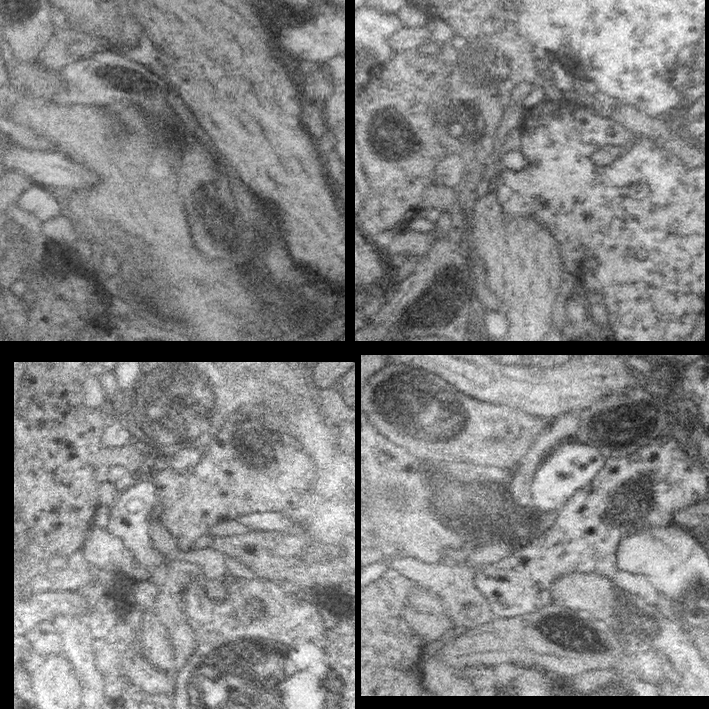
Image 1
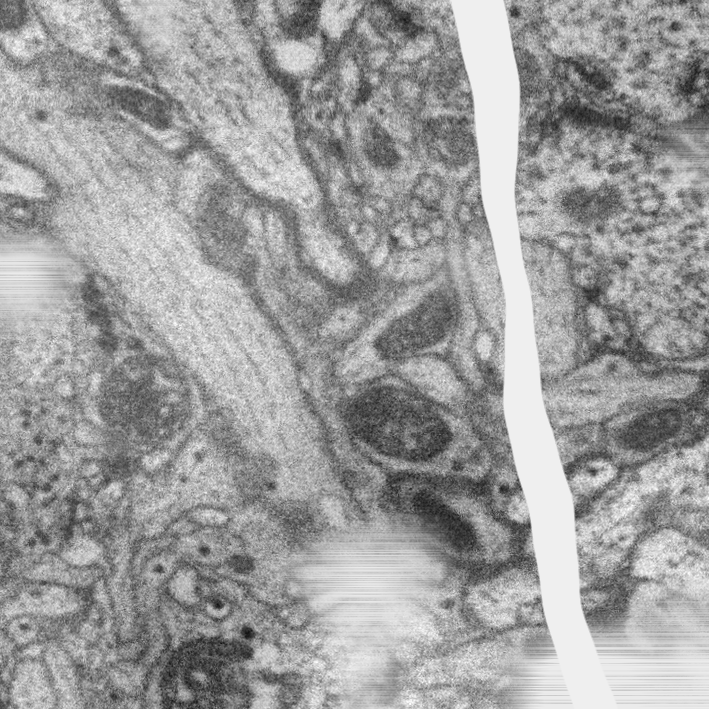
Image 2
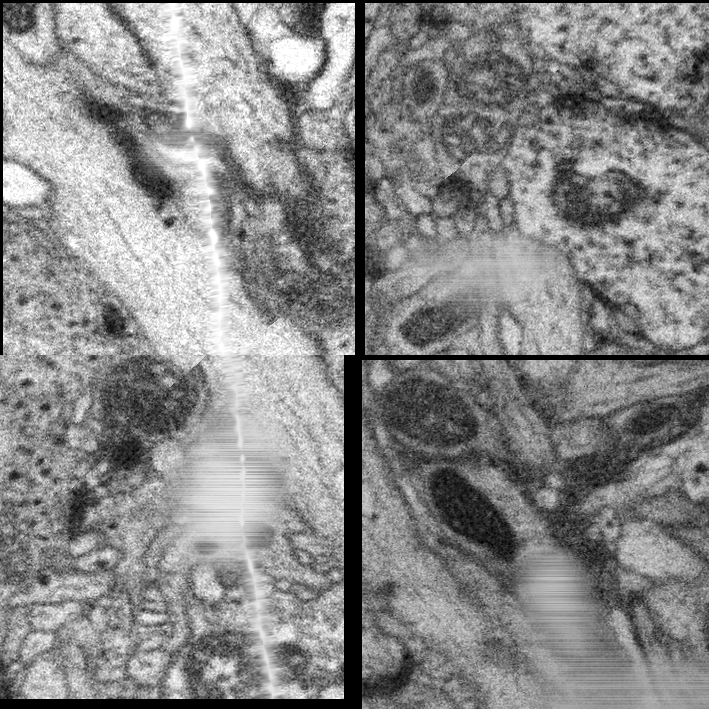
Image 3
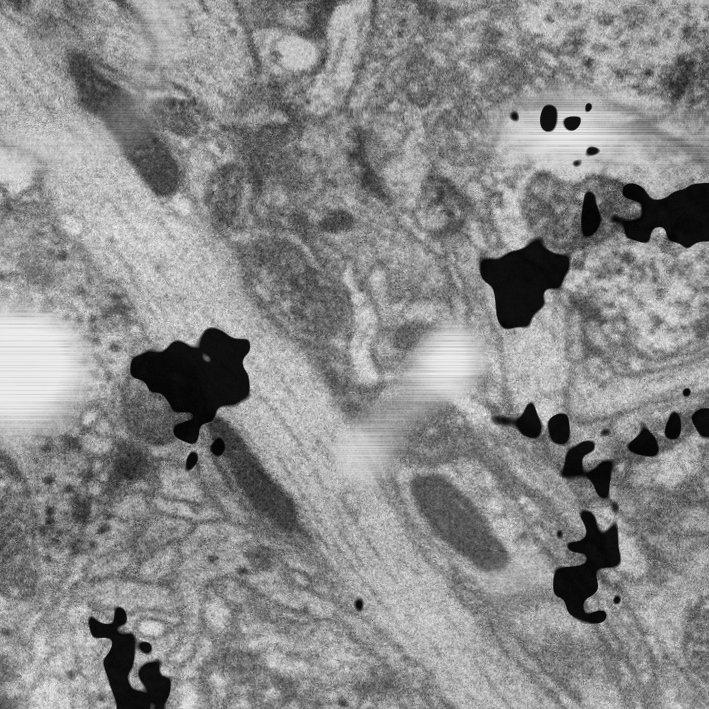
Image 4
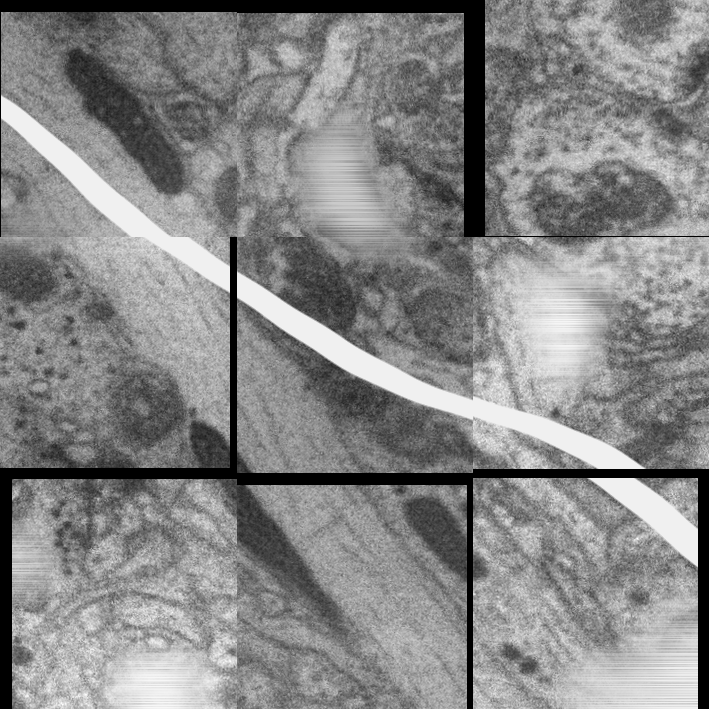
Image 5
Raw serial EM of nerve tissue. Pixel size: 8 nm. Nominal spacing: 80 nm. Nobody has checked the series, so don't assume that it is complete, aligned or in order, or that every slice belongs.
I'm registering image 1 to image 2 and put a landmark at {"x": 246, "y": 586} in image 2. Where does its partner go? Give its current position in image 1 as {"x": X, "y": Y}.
{"x": 283, "y": 589}

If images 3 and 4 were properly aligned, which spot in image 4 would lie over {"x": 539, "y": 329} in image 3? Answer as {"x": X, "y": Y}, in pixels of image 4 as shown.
{"x": 523, "y": 340}

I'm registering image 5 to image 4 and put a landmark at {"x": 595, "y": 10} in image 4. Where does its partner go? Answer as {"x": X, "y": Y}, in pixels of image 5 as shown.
{"x": 611, "y": 2}

